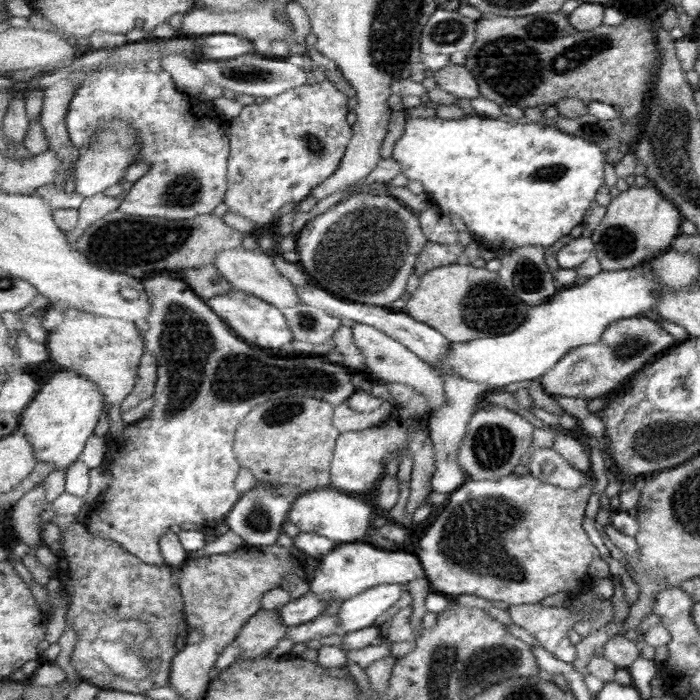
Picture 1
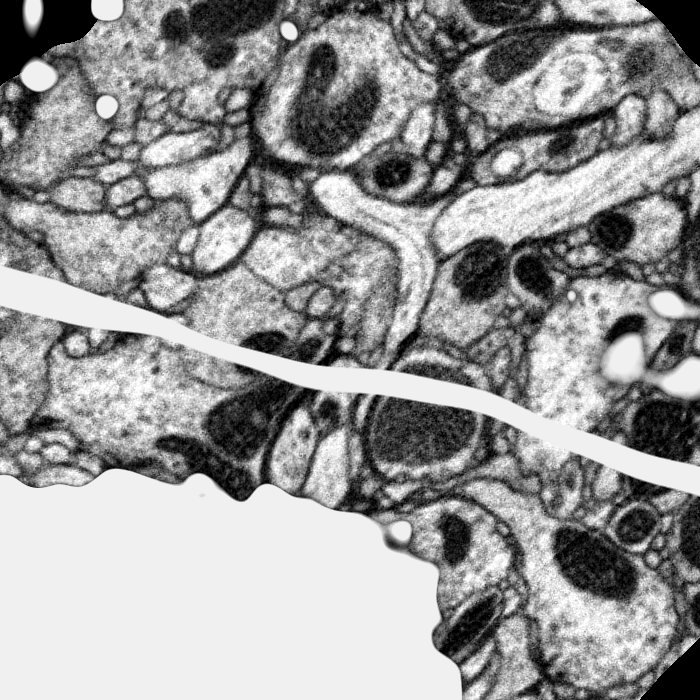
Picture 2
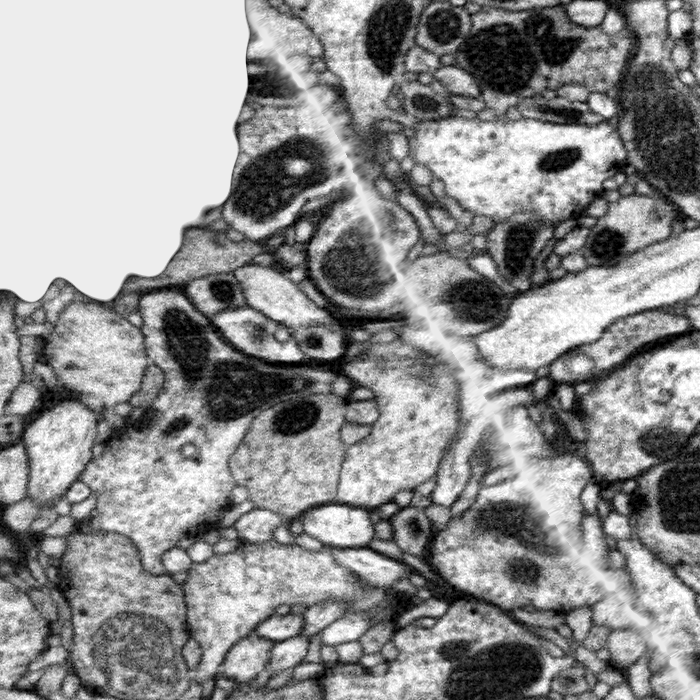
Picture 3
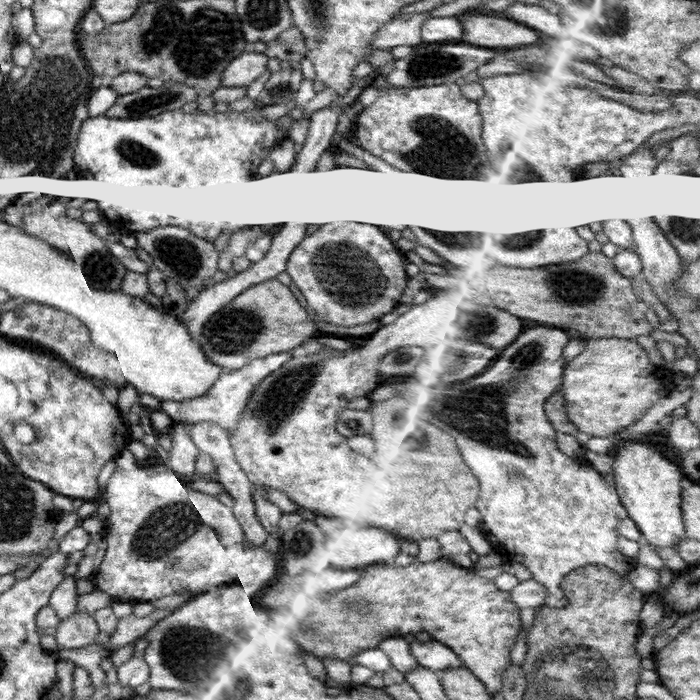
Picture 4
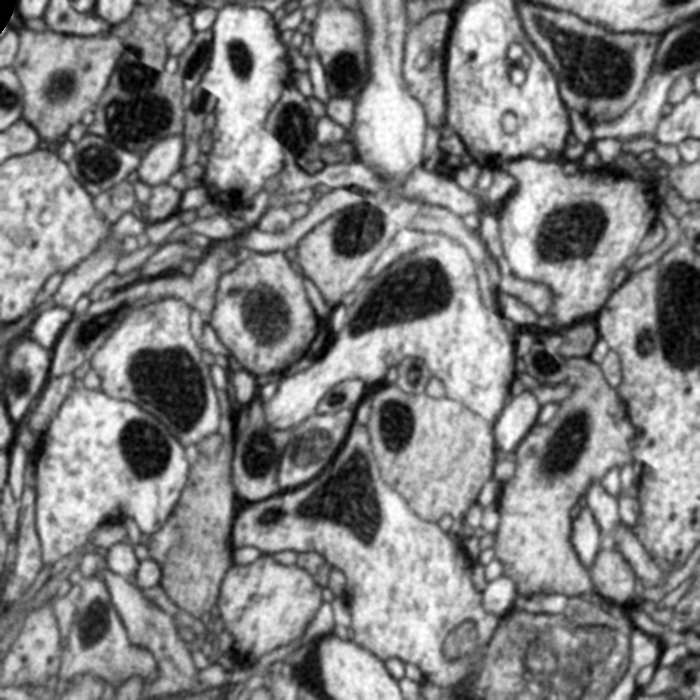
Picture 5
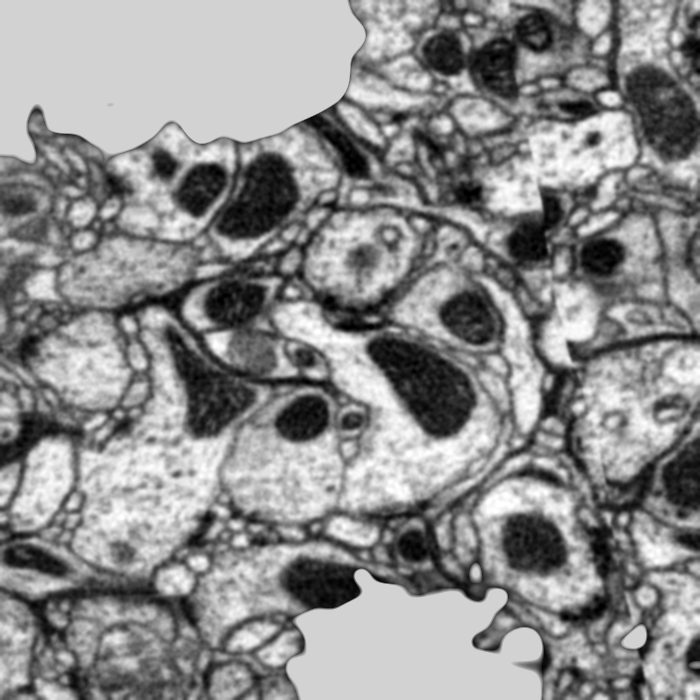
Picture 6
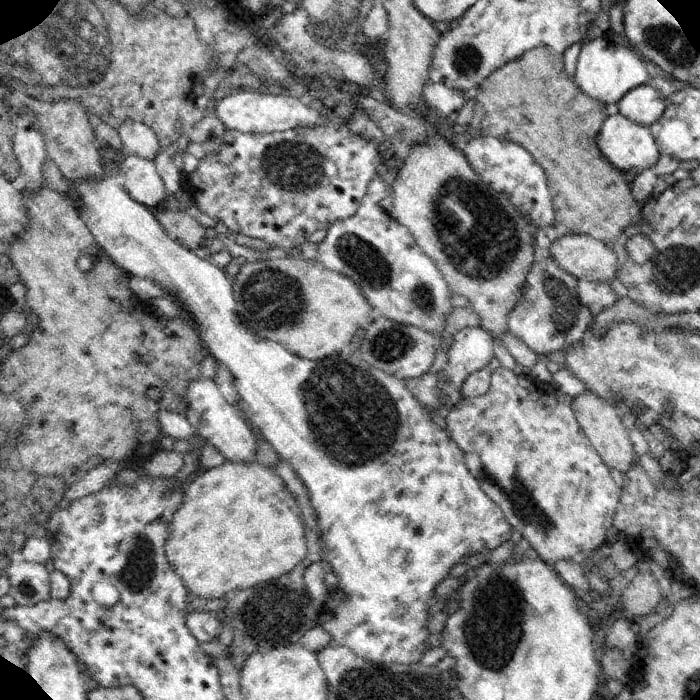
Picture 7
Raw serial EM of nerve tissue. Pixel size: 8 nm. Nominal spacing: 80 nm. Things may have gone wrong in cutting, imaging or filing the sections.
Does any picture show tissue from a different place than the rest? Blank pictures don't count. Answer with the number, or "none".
7

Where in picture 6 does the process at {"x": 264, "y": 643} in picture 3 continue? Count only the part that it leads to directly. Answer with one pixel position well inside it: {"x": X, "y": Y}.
{"x": 226, "y": 683}

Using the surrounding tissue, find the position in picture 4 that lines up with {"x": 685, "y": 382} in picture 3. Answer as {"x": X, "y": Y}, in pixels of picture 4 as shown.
{"x": 7, "y": 394}

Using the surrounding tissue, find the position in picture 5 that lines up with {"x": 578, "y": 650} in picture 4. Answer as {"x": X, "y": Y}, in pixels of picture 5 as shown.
{"x": 527, "y": 659}

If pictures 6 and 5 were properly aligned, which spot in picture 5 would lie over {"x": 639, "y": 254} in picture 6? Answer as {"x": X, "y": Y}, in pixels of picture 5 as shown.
{"x": 360, "y": 40}

